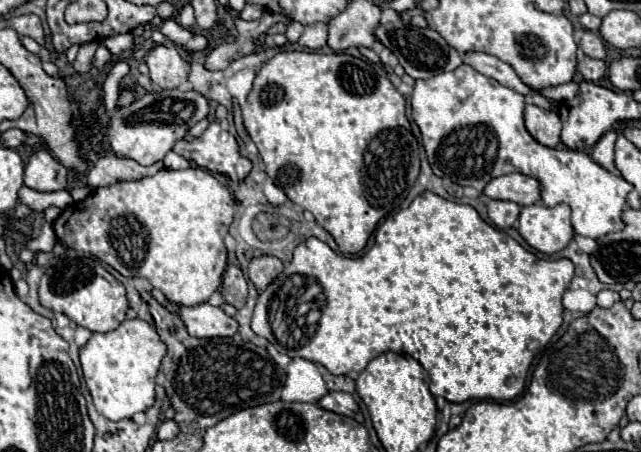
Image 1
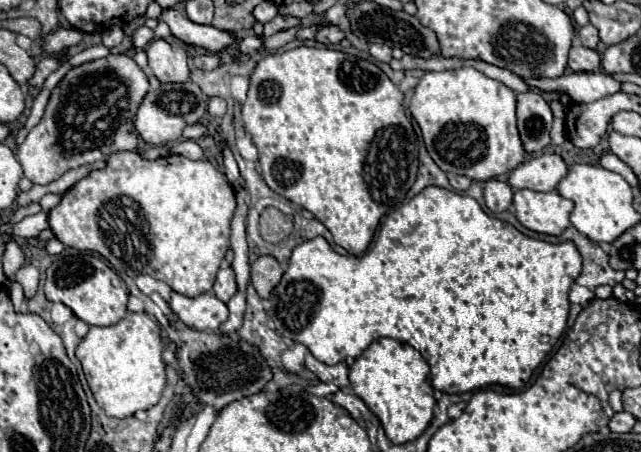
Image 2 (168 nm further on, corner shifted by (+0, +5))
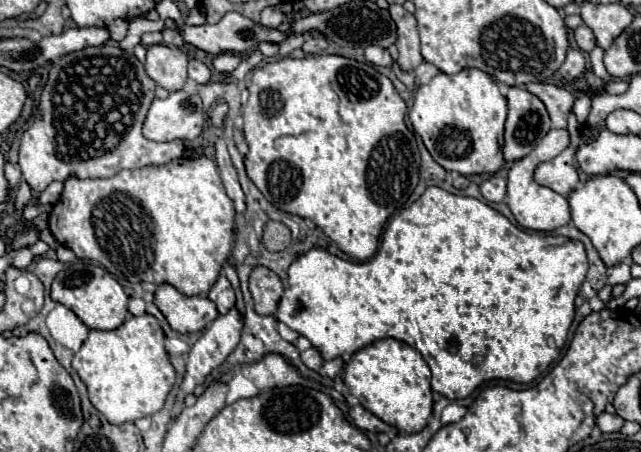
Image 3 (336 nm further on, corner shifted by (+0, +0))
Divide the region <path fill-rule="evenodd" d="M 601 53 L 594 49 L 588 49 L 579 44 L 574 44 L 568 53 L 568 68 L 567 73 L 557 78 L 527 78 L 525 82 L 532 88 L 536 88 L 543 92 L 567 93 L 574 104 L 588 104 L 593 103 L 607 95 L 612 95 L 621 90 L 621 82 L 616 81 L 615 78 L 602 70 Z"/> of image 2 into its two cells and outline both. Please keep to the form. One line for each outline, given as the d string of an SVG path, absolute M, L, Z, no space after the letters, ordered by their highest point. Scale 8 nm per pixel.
M574 44L568 53L567 71L574 73L600 71L601 60L601 53L597 49Z
M567 72L557 78L527 78L525 82L543 92L567 93L574 104L593 103L621 90L621 82L604 72Z

